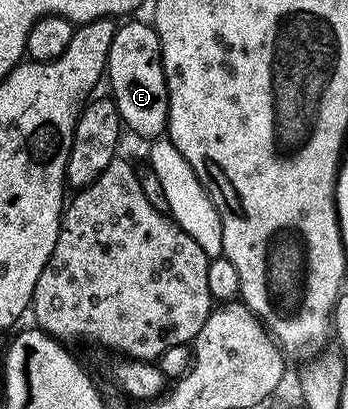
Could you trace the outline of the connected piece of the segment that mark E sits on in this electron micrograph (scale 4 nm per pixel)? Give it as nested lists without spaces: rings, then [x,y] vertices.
[[[128,22],[117,25],[110,56],[106,82],[112,85],[110,97],[120,113],[121,123],[140,138],[156,140],[168,129],[168,96],[159,37],[152,24]]]

